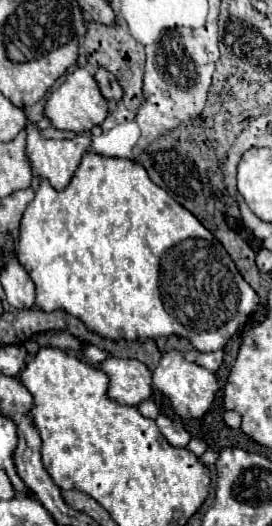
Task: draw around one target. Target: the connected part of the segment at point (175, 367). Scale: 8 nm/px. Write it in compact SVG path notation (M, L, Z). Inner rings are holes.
M172 350L172 352L162 356L158 368L152 372L152 384L156 390L160 390L170 400L172 410L180 418L204 416L204 412L210 408L210 404L214 400L214 392L218 390L218 382L214 378L214 374L208 372L206 368L200 368L198 364L184 360L184 354L180 354L178 350L176 352Z

